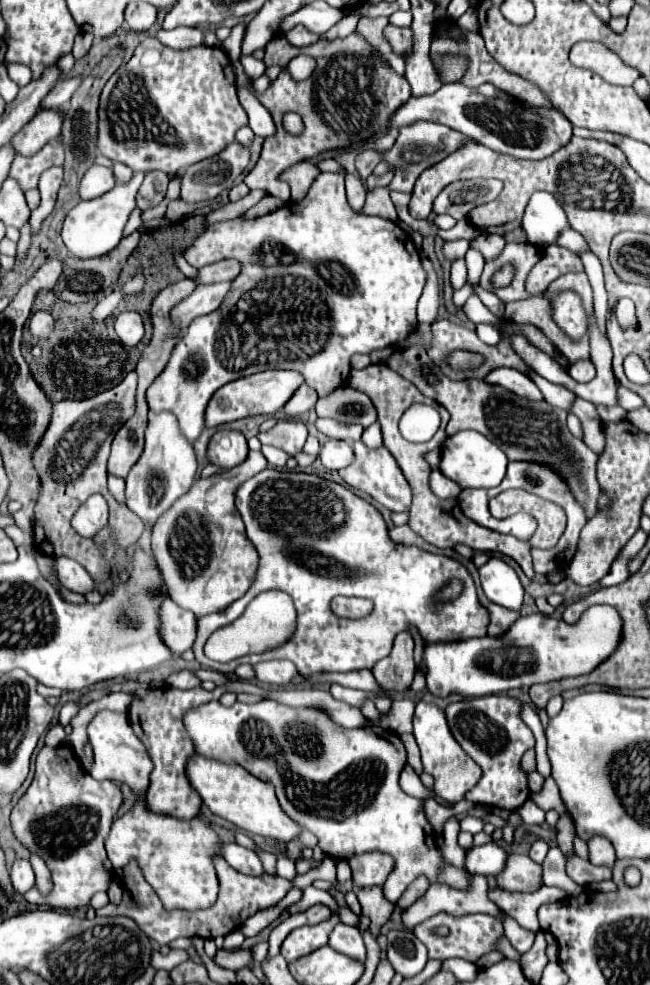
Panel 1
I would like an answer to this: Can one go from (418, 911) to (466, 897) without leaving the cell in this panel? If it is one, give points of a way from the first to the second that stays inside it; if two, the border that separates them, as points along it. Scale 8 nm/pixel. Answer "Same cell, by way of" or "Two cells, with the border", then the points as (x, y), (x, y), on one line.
Same cell, by way of (442, 900)

